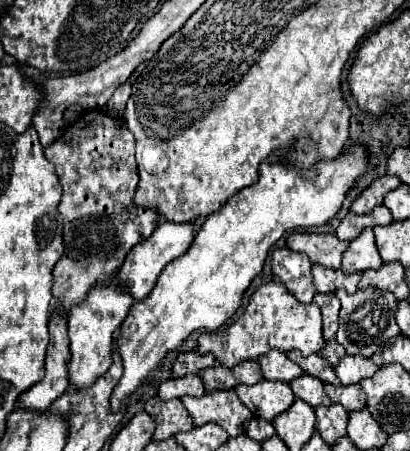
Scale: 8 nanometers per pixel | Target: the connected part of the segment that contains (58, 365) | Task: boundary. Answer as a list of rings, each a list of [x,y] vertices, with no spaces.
[[[51,308],[45,376],[33,388],[29,388],[25,394],[21,394],[17,406],[37,408],[37,410],[49,408],[53,404],[53,400],[69,388],[69,376],[67,376],[69,360],[71,360],[71,354],[69,354],[67,318],[61,316],[55,308]]]

